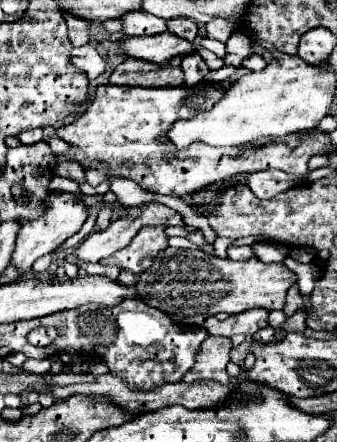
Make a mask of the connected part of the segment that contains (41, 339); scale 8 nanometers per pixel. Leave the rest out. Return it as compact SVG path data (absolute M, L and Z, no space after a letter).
M36 328L34 332L28 334L28 342L36 344L36 346L48 346L54 338L56 338L56 328Z

